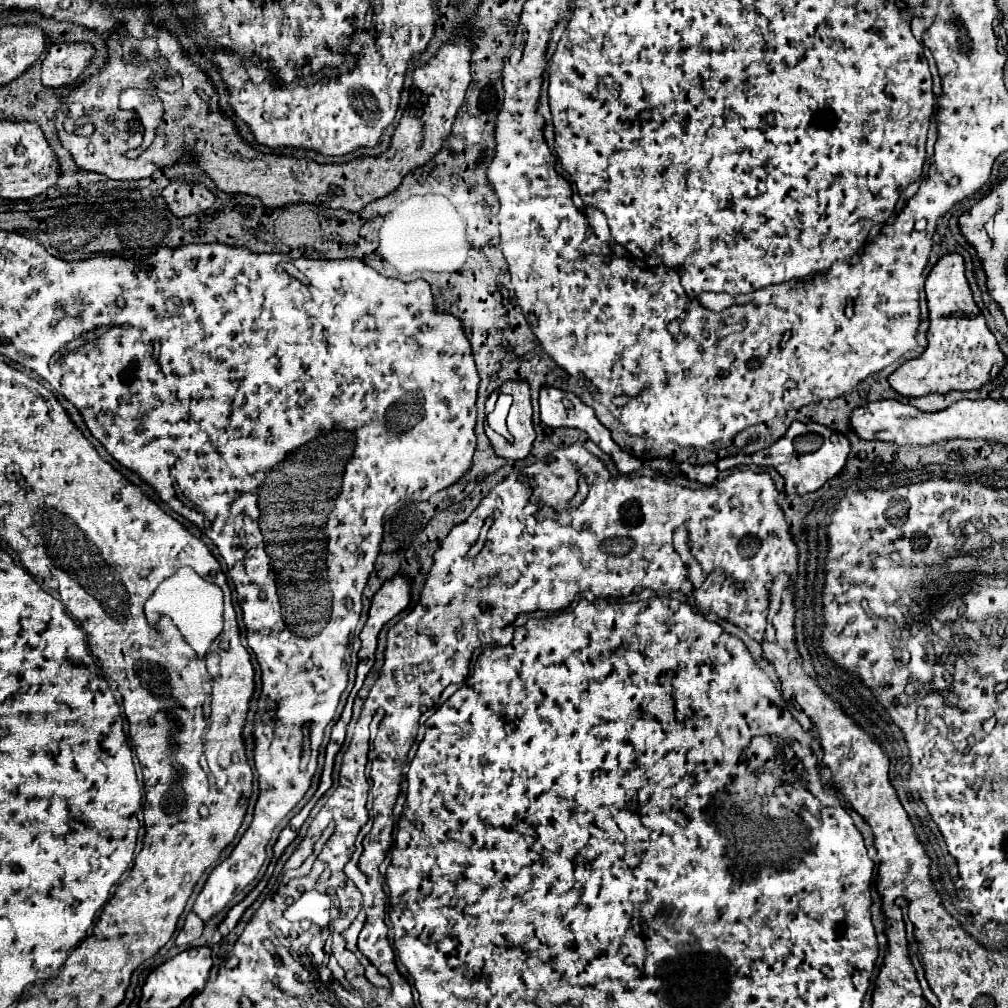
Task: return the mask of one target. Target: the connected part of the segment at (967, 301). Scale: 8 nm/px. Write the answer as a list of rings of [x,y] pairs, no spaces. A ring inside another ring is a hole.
[[[945,254],[941,256],[941,260],[931,268],[927,282],[925,282],[925,294],[927,294],[927,306],[929,306],[929,332],[927,332],[927,350],[915,358],[915,360],[907,360],[903,366],[899,366],[887,380],[891,384],[893,390],[897,390],[901,396],[907,398],[917,398],[917,396],[925,396],[925,394],[947,394],[949,390],[979,390],[983,384],[987,384],[991,380],[989,370],[993,366],[1003,368],[1005,364],[1005,354],[999,350],[995,336],[991,334],[991,330],[987,328],[987,324],[983,324],[983,316],[981,310],[977,308],[977,304],[973,302],[973,294],[971,288],[967,284],[965,278],[965,266],[963,266],[963,256],[959,254]]]

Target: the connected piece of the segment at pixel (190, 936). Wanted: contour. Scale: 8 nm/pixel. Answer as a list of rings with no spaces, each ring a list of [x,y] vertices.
[[[191,912],[187,916],[187,920],[185,920],[183,930],[177,934],[177,944],[183,946],[183,944],[191,944],[193,940],[197,940],[201,936],[201,932],[203,932],[203,926],[205,926],[203,920],[199,920],[199,916]]]

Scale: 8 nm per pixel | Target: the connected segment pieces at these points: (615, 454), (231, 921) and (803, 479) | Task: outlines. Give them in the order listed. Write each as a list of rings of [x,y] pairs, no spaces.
[[[541,388],[539,404],[541,404],[541,420],[543,420],[543,424],[547,424],[549,428],[579,428],[579,430],[587,432],[589,438],[595,440],[595,442],[601,446],[601,450],[607,452],[607,454],[613,458],[613,462],[615,462],[615,466],[617,466],[619,472],[629,474],[629,472],[635,472],[635,470],[639,470],[639,468],[643,466],[643,462],[641,462],[639,458],[635,458],[635,456],[629,454],[629,452],[623,452],[623,450],[611,440],[609,430],[595,418],[593,408],[585,406],[585,404],[579,400],[579,396],[575,396],[573,392],[565,392],[565,390],[559,390],[559,388]]]
[[[253,892],[253,894],[249,894],[243,902],[239,902],[237,906],[233,906],[233,908],[227,912],[225,920],[221,922],[219,932],[221,932],[221,934],[229,934],[229,932],[237,926],[237,922],[239,922],[239,918],[241,918],[241,914],[247,910],[247,906],[251,906],[251,904],[253,904],[253,900],[255,900],[255,898],[257,898],[257,894]]]
[[[793,422],[783,438],[779,438],[763,458],[765,466],[773,466],[785,478],[785,494],[807,494],[819,490],[829,478],[837,476],[849,456],[849,440],[821,424]]]

